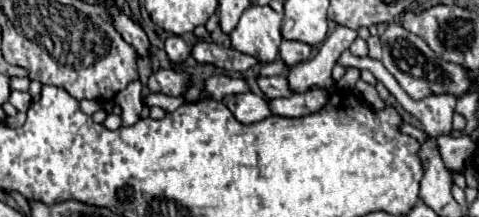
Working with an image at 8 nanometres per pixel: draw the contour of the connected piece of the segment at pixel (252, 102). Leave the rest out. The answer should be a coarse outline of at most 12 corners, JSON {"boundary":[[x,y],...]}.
{"boundary":[[228,95],[222,101],[234,117],[256,123],[270,115],[264,97]]}

